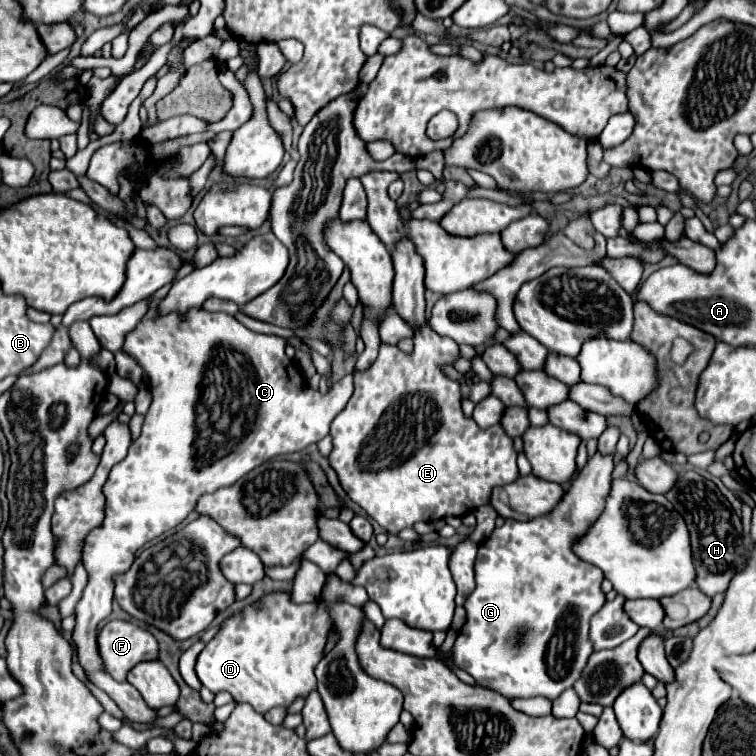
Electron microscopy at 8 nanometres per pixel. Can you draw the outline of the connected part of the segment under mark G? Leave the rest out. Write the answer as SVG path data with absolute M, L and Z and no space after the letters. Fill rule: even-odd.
M596 452L550 514L528 522L506 520L502 528L496 528L490 538L480 542L476 588L466 598L464 608L468 618L452 648L456 666L472 674L476 684L492 688L508 698L544 696L554 700L580 678L590 654L594 652L588 638L588 622L606 604L606 594L602 592L602 570L580 560L574 554L574 544L602 514L612 488L612 470L612 456L600 456Z

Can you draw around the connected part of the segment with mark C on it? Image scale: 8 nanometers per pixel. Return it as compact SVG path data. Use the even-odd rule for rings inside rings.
M190 310L186 316L168 314L158 320L144 318L124 342L124 350L140 362L148 372L148 388L152 392L152 406L146 414L140 438L130 446L128 456L116 464L104 486L106 494L106 518L92 530L86 538L82 564L88 572L88 586L84 588L82 600L76 604L76 628L74 644L78 648L78 658L90 680L102 688L120 710L136 724L154 724L158 712L152 710L140 692L128 682L116 682L112 676L104 674L96 634L98 624L110 614L114 598L114 576L124 574L132 562L134 554L150 540L162 536L164 532L178 526L190 512L202 494L216 492L218 488L232 486L244 474L260 466L272 456L290 454L304 450L306 446L320 442L328 436L332 418L346 406L352 396L352 376L344 376L334 382L334 386L322 394L318 390L304 386L304 376L294 370L292 360L284 354L286 340L274 334L260 334L248 330L234 316L224 312Z

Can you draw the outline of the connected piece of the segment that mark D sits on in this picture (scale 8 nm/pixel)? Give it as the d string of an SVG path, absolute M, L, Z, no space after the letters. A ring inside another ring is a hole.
M272 590L236 614L228 616L218 634L204 646L196 662L196 674L200 682L214 694L230 692L236 702L250 702L260 714L276 706L290 706L296 698L306 698L316 688L314 666L324 658L324 644L328 642L328 630L334 620L330 610L322 602L296 604L290 590Z

